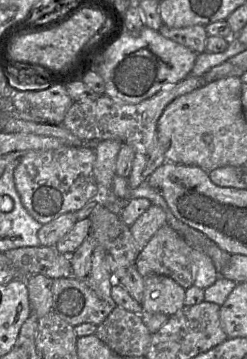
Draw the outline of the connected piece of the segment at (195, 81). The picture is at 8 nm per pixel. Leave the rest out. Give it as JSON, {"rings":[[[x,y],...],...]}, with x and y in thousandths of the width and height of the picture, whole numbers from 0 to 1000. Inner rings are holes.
{"rings":[[[765,209],[709,234],[688,234],[615,270],[555,290],[486,290],[441,267],[364,259],[364,267],[300,281],[251,337],[251,348],[332,390],[478,390],[522,404],[547,423],[534,474],[518,490],[526,524],[559,521],[644,462],[672,451],[664,407],[648,398],[636,343],[672,295],[717,270],[757,262],[822,237],[818,212]]]}

